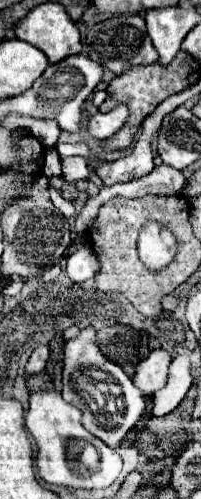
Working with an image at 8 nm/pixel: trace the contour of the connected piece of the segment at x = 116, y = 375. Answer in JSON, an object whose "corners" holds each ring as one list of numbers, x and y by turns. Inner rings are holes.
{"corners":[[91,325,81,329,79,337,67,341,63,355,63,397,69,403,79,405,79,409,83,411,81,423,85,429,89,429,105,445,113,449,119,447,123,437,145,413,145,397,119,365,103,357,103,353,95,345,95,329]]}

